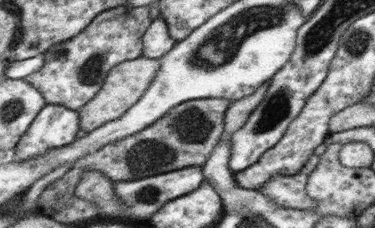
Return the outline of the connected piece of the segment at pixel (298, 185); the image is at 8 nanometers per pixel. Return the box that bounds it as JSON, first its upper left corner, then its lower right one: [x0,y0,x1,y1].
[259,155,320,209]

